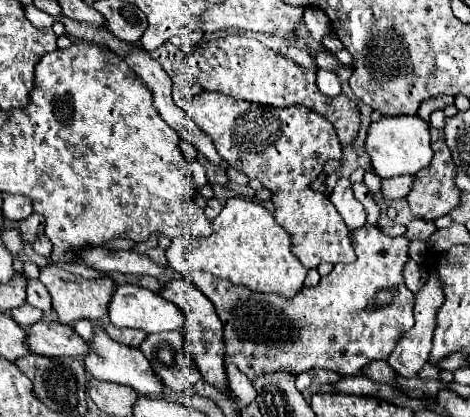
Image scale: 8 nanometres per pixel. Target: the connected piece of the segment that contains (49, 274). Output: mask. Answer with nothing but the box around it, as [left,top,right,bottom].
[39,266,115,326]

